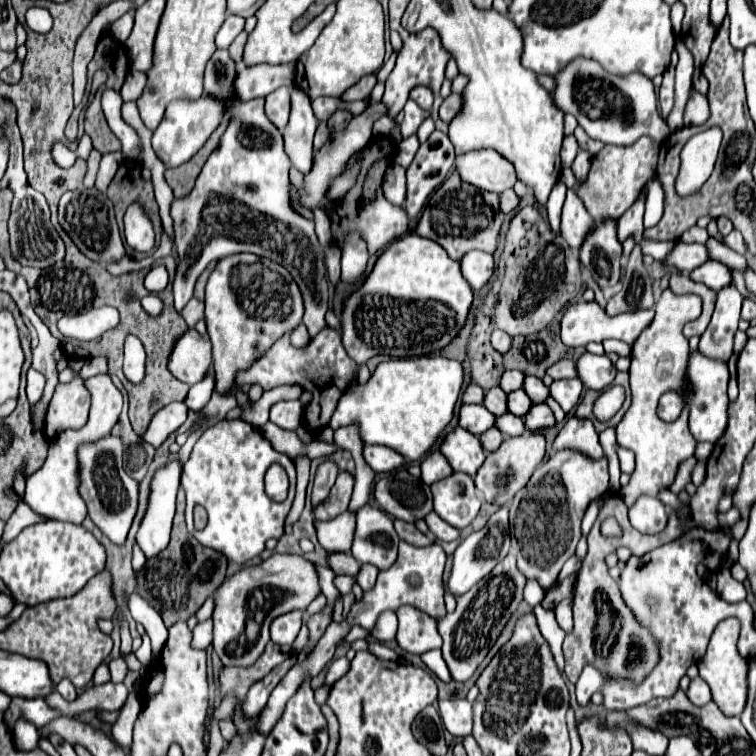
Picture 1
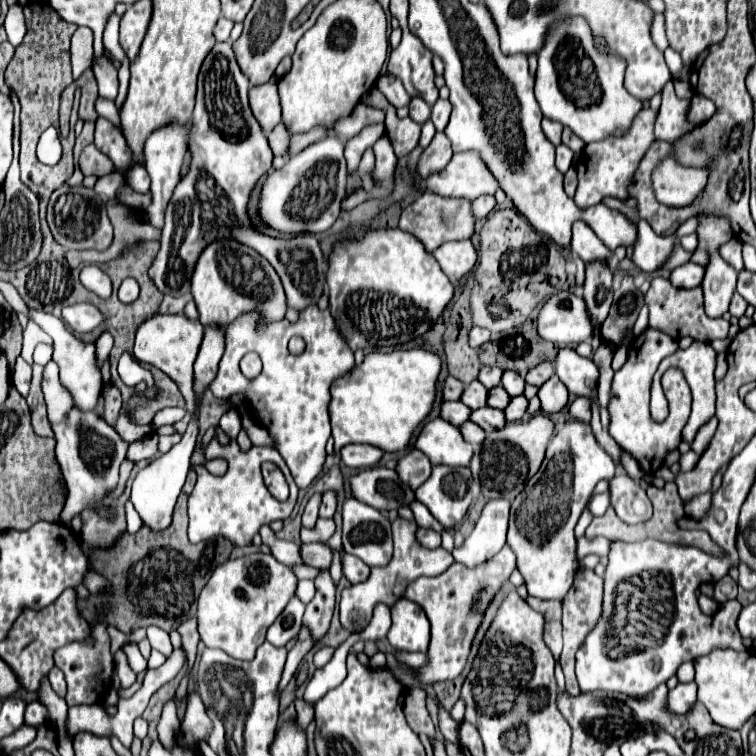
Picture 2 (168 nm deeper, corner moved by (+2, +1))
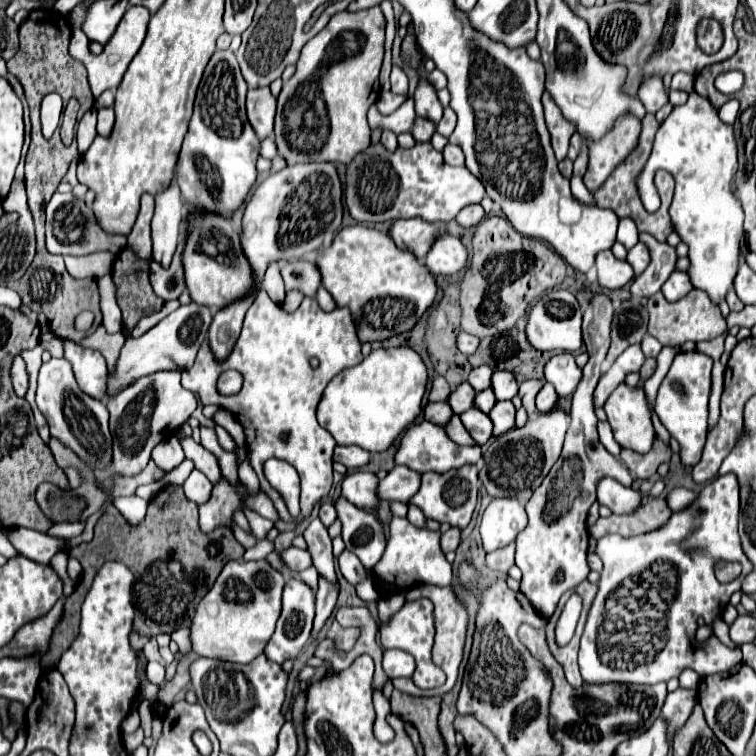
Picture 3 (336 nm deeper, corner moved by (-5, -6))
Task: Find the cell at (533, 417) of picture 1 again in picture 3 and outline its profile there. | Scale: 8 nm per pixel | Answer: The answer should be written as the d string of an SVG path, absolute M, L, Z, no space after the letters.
M499 401L495 411L489 413L491 421L495 421L495 435L503 435L505 431L515 427L515 405L511 401Z

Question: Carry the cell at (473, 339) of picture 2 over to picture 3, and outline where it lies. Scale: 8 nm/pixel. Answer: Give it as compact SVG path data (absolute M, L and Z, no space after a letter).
M459 333L459 337L457 337L457 347L459 347L459 351L461 353L465 353L465 355L473 355L475 351L477 351L477 347L479 347L479 339L475 337L475 335L469 335L469 333Z

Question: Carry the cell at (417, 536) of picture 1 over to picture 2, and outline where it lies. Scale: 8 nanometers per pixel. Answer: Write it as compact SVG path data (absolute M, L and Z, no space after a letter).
M420 528L416 536L418 536L420 544L426 546L426 548L438 548L438 546L440 546L440 534L434 532L434 530L424 530L424 528Z

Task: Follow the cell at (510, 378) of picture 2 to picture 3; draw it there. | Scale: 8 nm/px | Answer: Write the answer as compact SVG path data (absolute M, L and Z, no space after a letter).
M495 371L493 373L493 391L499 401L511 401L519 393L519 383L511 371Z

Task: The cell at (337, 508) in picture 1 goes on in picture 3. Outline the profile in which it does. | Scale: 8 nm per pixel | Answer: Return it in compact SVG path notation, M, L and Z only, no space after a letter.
M325 501L323 505L321 505L321 511L319 511L319 519L329 527L335 519L337 519L337 511L335 511L335 507L333 507L333 503L329 503L329 501Z

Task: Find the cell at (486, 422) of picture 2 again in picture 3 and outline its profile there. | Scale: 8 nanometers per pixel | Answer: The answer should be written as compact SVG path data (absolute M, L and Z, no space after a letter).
M471 409L471 411L465 411L461 415L461 421L463 425L467 427L467 431L471 433L471 437L483 445L487 443L491 437L493 437L493 421L479 409Z

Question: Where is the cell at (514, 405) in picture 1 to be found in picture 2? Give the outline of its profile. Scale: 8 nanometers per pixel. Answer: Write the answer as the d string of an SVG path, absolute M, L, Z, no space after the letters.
M496 386L496 388L488 390L488 406L504 410L508 406L508 402L510 402L510 396L504 392L502 386Z

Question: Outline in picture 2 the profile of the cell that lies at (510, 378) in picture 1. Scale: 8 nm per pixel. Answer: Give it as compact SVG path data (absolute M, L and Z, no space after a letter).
M482 366L480 368L480 382L486 386L486 388L494 388L500 384L500 376L502 376L502 370L496 368L496 366Z

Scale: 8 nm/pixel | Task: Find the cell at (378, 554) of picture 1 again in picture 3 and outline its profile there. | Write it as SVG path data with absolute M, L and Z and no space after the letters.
M343 497L335 501L335 509L339 521L343 523L341 537L345 541L345 547L355 553L365 567L375 567L383 557L387 545L381 521L373 513L347 503Z

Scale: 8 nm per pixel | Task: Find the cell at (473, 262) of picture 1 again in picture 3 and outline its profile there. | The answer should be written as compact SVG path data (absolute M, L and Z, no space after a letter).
M445 233L433 243L425 259L425 265L429 267L429 271L433 275L443 275L443 277L463 271L467 263L469 263L469 253L461 243L461 239Z

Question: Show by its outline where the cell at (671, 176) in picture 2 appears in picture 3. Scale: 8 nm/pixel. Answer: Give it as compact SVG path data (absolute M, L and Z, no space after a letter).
M691 93L687 103L673 107L671 115L663 121L663 125L655 135L653 153L643 173L639 175L639 181L653 181L653 175L659 169L669 171L675 179L675 195L669 207L669 215L671 215L671 221L675 223L675 231L681 235L683 243L689 245L691 267L687 273L691 277L691 283L693 287L703 289L709 295L709 299L715 305L719 305L721 301L725 301L727 291L733 289L735 273L739 267L739 243L743 237L743 209L739 199L735 199L731 191L731 179L735 177L735 171L737 171L737 147L733 139L733 127L723 123L717 117L717 109L711 107L709 99L703 99L697 93Z

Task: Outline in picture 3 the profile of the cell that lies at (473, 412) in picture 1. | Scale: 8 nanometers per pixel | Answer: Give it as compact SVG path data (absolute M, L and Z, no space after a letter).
M429 403L425 407L425 419L435 423L435 425L441 425L445 427L453 417L453 409L449 403Z

